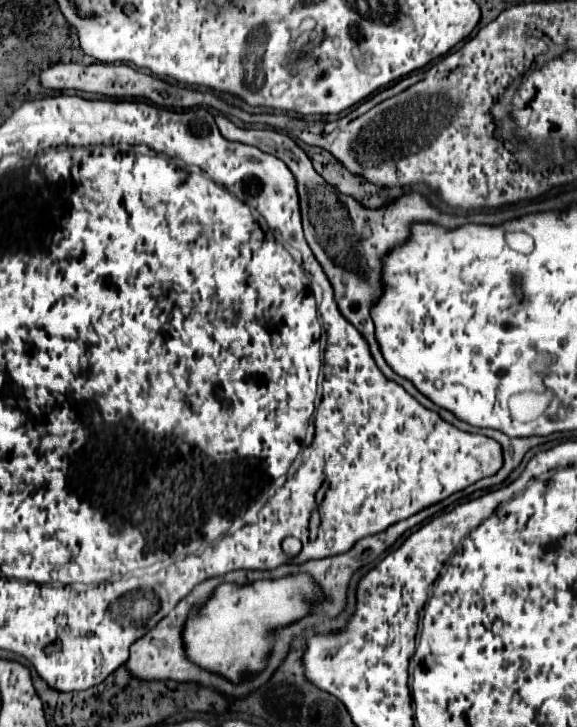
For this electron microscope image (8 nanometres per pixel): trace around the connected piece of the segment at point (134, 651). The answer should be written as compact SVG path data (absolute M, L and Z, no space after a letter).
M230 571L230 573L224 573L220 577L210 577L206 581L202 581L200 585L194 587L194 591L190 595L186 595L176 607L172 613L168 613L152 631L148 631L148 635L140 637L138 641L132 643L130 647L130 657L126 661L126 669L132 677L140 679L140 681L164 681L164 679L170 679L170 681L178 681L178 683L200 683L202 687L208 687L208 689L224 689L224 691L232 691L230 689L230 683L218 675L212 675L208 671L202 671L200 667L194 667L192 663L188 663L186 655L184 655L184 647L182 647L182 625L186 621L186 615L192 607L204 603L212 591L220 585L220 583L250 583L250 581L256 581L256 579L272 579L276 577L276 573L270 571Z

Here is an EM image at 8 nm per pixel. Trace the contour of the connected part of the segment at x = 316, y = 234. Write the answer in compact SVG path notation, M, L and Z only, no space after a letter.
M216 115L216 125L220 129L220 133L230 139L230 141L242 141L246 145L254 145L266 153L276 155L278 159L282 159L288 169L292 171L296 185L298 185L298 197L300 197L300 211L302 211L302 225L304 225L304 235L306 241L316 257L316 261L322 265L328 281L334 287L334 299L336 305L340 309L340 313L362 333L362 337L368 341L370 345L370 353L378 365L378 369L382 371L382 375L402 387L410 387L412 383L396 377L396 373L386 365L380 347L374 339L374 323L370 319L370 307L372 301L380 295L380 271L382 271L382 255L388 253L388 249L394 249L396 245L404 243L404 239L408 239L410 235L410 225L418 223L418 221L430 221L430 223L438 223L444 225L448 229L456 229L460 225L466 223L482 223L482 225L500 225L506 219L516 219L522 217L526 213L532 211L544 211L544 209L558 209L558 195L554 195L554 199L550 199L548 203L540 203L540 201L530 201L522 207L516 209L498 209L492 213L466 213L466 215L448 215L442 213L438 207L434 207L422 193L408 193L402 195L398 199L394 199L388 205L382 205L378 209L368 209L364 207L360 201L356 201L350 195L342 195L336 187L328 185L312 167L312 161L308 159L308 155L296 145L296 141L292 137L288 137L286 133L278 133L274 129L242 129L236 127L230 119L226 119L224 115Z

